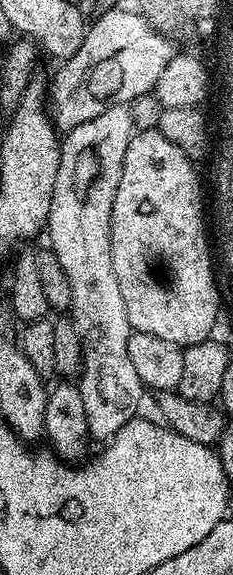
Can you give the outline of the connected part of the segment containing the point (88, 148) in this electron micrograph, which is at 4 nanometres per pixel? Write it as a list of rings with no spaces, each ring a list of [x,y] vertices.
[[[113,104],[102,110],[98,118],[90,118],[90,122],[82,122],[82,126],[74,126],[63,137],[60,145],[60,161],[58,162],[58,178],[54,178],[54,194],[50,198],[50,214],[46,237],[50,250],[62,262],[62,270],[66,270],[66,278],[70,278],[70,294],[72,306],[70,315],[78,330],[78,338],[82,338],[84,366],[78,377],[82,402],[86,405],[86,426],[89,437],[93,441],[107,442],[126,426],[126,422],[137,419],[140,399],[146,395],[143,382],[138,378],[138,370],[134,370],[134,362],[130,362],[128,339],[134,331],[130,318],[126,314],[126,302],[122,302],[122,289],[118,287],[118,274],[114,274],[112,261],[112,207],[114,194],[118,190],[118,182],[122,178],[122,166],[126,158],[126,150],[130,146],[134,129],[131,110],[123,104]]]

